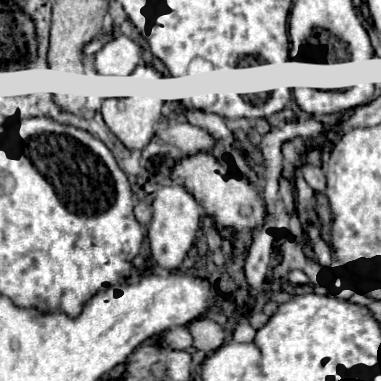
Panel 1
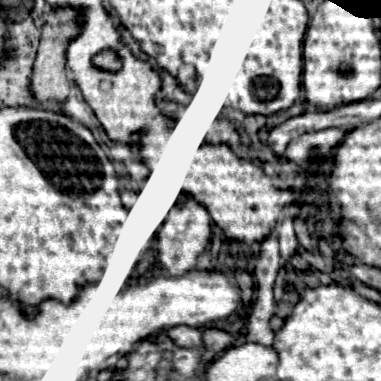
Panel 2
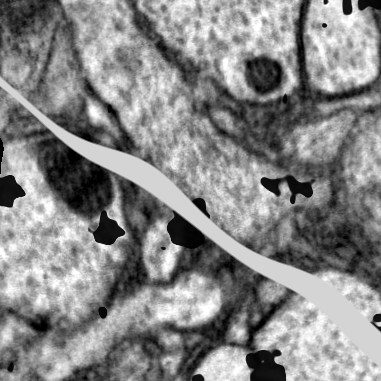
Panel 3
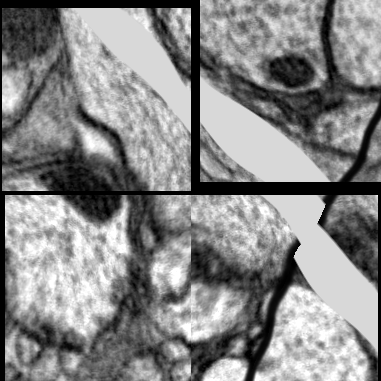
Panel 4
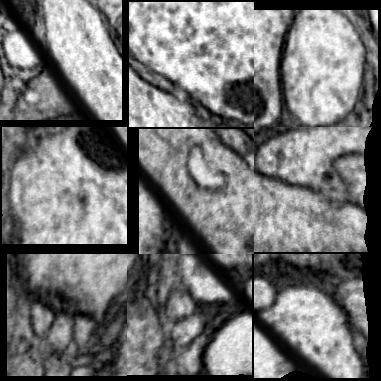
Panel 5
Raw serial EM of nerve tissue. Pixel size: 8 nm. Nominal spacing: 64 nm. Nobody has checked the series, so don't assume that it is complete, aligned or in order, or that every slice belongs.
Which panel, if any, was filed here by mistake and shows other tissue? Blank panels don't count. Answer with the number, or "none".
none

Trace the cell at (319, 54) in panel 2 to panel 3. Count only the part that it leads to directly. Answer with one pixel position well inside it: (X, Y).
(341, 40)

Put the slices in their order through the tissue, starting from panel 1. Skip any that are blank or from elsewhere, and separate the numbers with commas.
1, 2, 3, 4, 5

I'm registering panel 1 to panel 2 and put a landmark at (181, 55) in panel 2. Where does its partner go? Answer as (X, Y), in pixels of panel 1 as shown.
(193, 53)

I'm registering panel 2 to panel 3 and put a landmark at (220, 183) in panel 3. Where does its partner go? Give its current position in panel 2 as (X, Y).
(229, 192)

